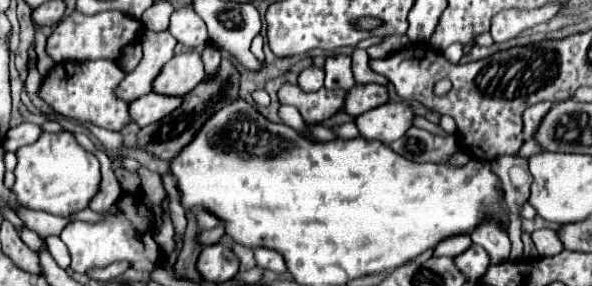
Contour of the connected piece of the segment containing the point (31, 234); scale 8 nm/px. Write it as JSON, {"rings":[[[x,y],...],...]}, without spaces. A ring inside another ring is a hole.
{"rings":[[[21,227],[21,231],[19,231],[19,235],[21,235],[21,239],[33,249],[33,251],[37,251],[39,247],[41,247],[41,239],[39,239],[39,235],[35,233],[35,231],[31,231],[29,227]]]}

